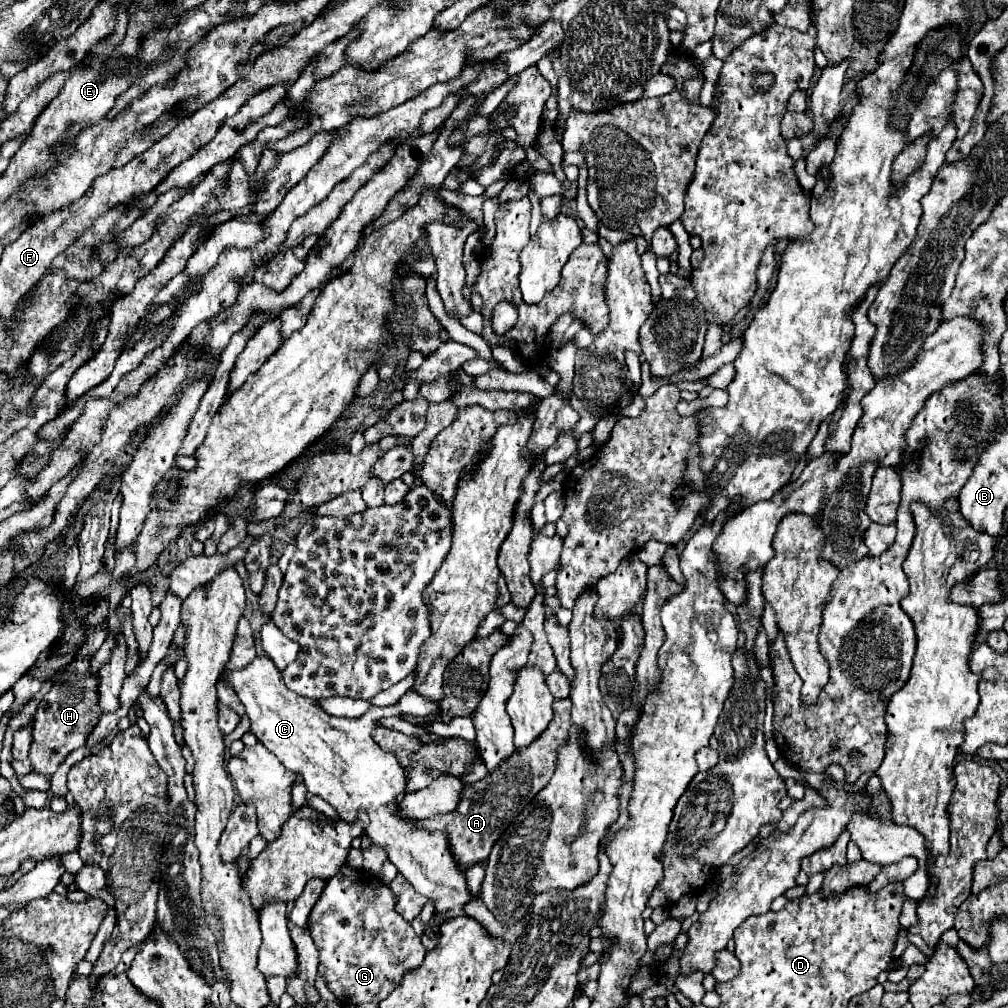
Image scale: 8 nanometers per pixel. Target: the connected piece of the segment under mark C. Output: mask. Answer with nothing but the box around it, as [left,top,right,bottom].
[227,656,471,922]

